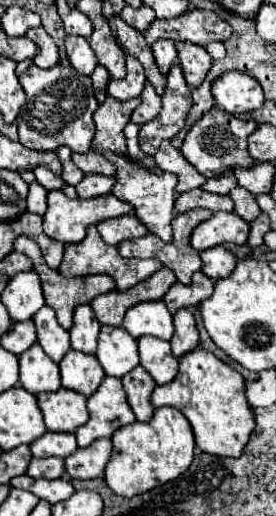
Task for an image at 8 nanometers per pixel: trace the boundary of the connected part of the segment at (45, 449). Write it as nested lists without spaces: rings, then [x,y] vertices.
[[[44,432],[40,438],[36,438],[30,444],[34,458],[48,458],[48,456],[60,456],[66,458],[78,448],[74,434],[70,432]]]

